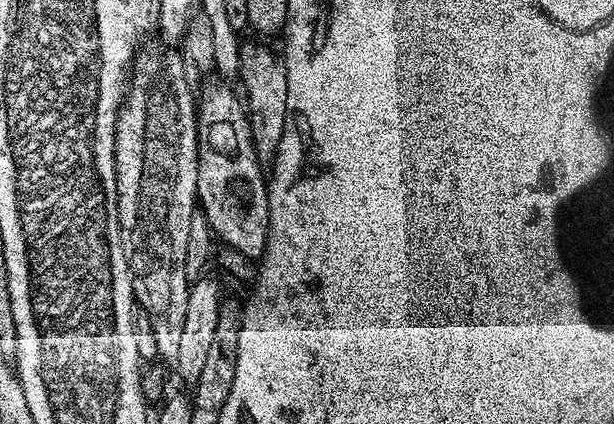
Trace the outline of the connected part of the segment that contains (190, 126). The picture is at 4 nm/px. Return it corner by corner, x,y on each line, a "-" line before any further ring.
143,52
138,53
129,76
129,87
123,98
123,106
119,110
119,120
115,124
115,173
117,174
117,206
119,207
119,225
123,231
123,249
127,255
127,265
131,271
131,285
135,291
136,305
149,318
149,326
153,326
153,339
157,342
158,359
164,365
174,366
177,354
180,353
180,339
183,337
185,312
188,309
189,281
185,274
185,246
189,246
189,222
197,210
198,194
198,158
199,158
199,127
196,124
197,98
191,94
193,85
187,81
183,69
183,57
175,52

